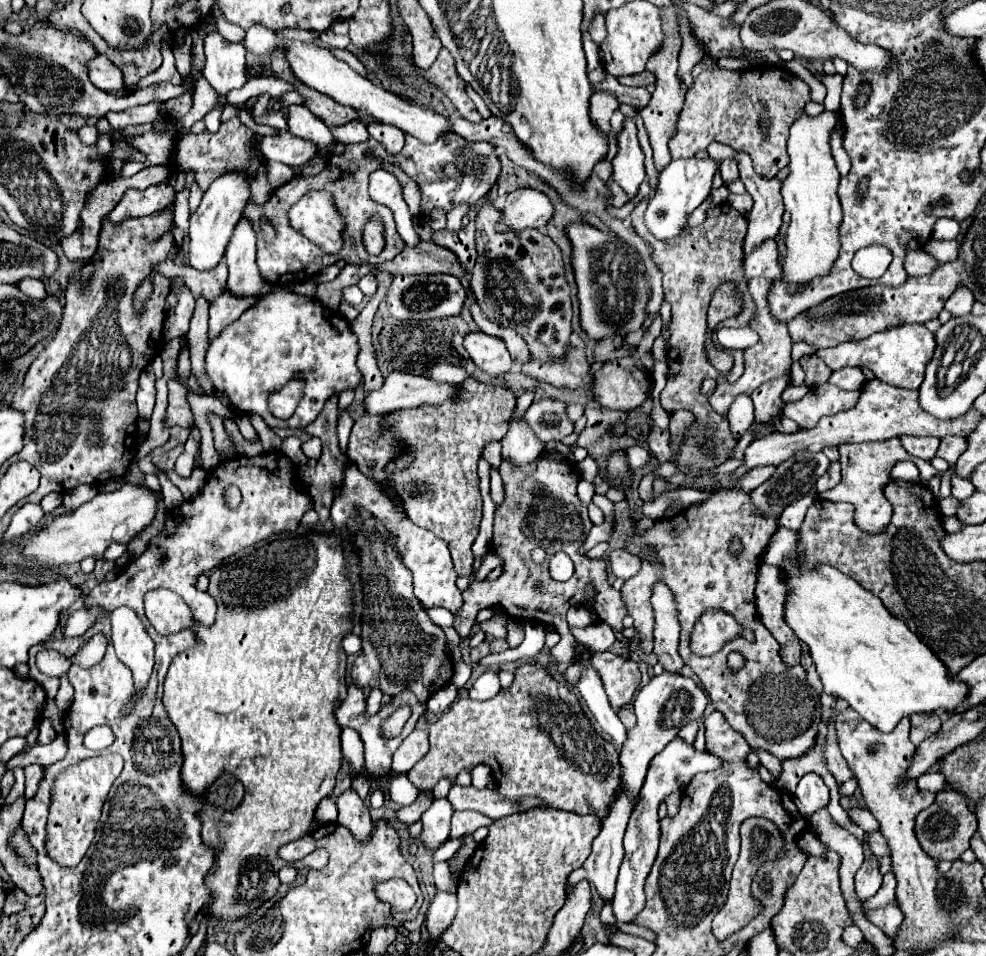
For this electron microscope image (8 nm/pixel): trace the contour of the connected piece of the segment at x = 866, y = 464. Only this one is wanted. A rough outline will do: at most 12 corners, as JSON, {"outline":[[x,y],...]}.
{"outline":[[900,438],[842,444],[842,480],[822,500],[856,506],[856,524],[882,532],[892,464],[912,460],[922,480],[936,468],[908,456]]}

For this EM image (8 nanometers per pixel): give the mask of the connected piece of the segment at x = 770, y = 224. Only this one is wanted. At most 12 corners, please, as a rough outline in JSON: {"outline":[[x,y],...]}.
{"outline":[[712,142],[710,158],[736,158],[740,180],[754,198],[744,238],[744,258],[782,226],[776,178],[762,180],[746,152]]}

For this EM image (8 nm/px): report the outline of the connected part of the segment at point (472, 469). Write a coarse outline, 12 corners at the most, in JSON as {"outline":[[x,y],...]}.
{"outline":[[468,378],[454,402],[362,414],[346,454],[474,574],[478,460],[516,396]]}

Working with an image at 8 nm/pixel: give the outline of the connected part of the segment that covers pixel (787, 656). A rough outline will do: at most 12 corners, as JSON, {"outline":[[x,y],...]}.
{"outline":[[800,644],[780,650],[784,664],[800,664]]}

